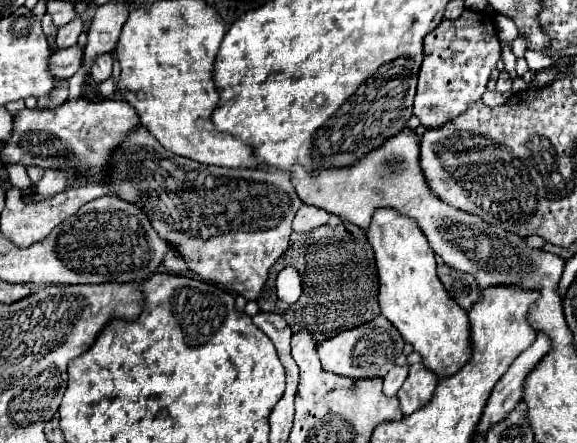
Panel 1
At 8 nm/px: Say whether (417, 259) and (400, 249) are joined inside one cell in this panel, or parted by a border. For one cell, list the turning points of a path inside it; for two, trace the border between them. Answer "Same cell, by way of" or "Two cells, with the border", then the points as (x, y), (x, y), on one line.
Same cell, by way of (409, 252)

